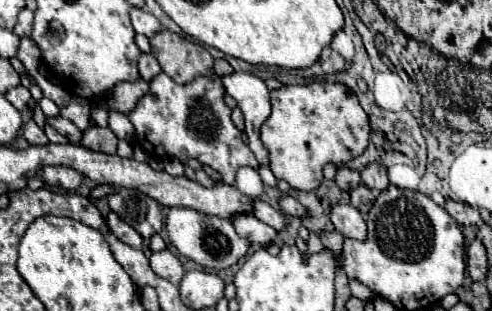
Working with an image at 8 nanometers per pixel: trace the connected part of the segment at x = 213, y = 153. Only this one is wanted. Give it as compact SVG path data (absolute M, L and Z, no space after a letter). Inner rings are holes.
M161 72L159 76L155 76L151 80L151 88L149 92L137 102L135 110L131 110L127 114L127 118L131 120L131 124L135 126L135 134L137 134L137 142L139 146L153 158L177 158L183 164L191 158L215 168L225 184L235 184L235 174L241 166L251 166L257 168L257 160L253 156L253 152L249 150L247 144L243 144L241 140L241 132L235 128L235 124L231 122L231 108L223 102L225 96L225 88L221 84L221 78L217 74L213 76L205 76L205 78L197 78L185 86L173 82L165 72Z

